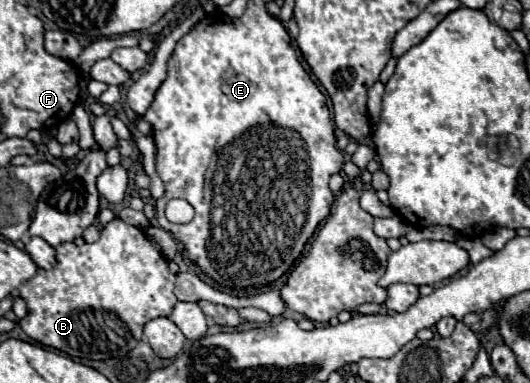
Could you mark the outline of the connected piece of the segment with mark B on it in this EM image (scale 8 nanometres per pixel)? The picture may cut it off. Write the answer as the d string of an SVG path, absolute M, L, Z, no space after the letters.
M113 219L105 225L105 229L101 231L101 237L97 243L85 243L85 245L75 245L75 243L65 243L65 245L57 245L55 247L55 255L57 255L57 265L49 271L45 269L37 269L35 277L25 281L21 287L19 287L19 295L23 297L25 305L27 305L27 315L19 321L21 329L37 343L41 345L47 345L47 347L53 347L53 349L59 349L63 353L67 353L69 357L75 357L75 359L105 359L105 357L121 357L125 353L129 353L129 349L133 349L139 341L141 341L141 335L143 335L143 325L155 317L169 317L171 311L173 311L173 305L177 303L177 297L173 295L173 283L175 283L175 275L169 271L169 261L165 259L163 253L159 253L151 241L145 237L145 233L129 223L123 223L121 219Z

